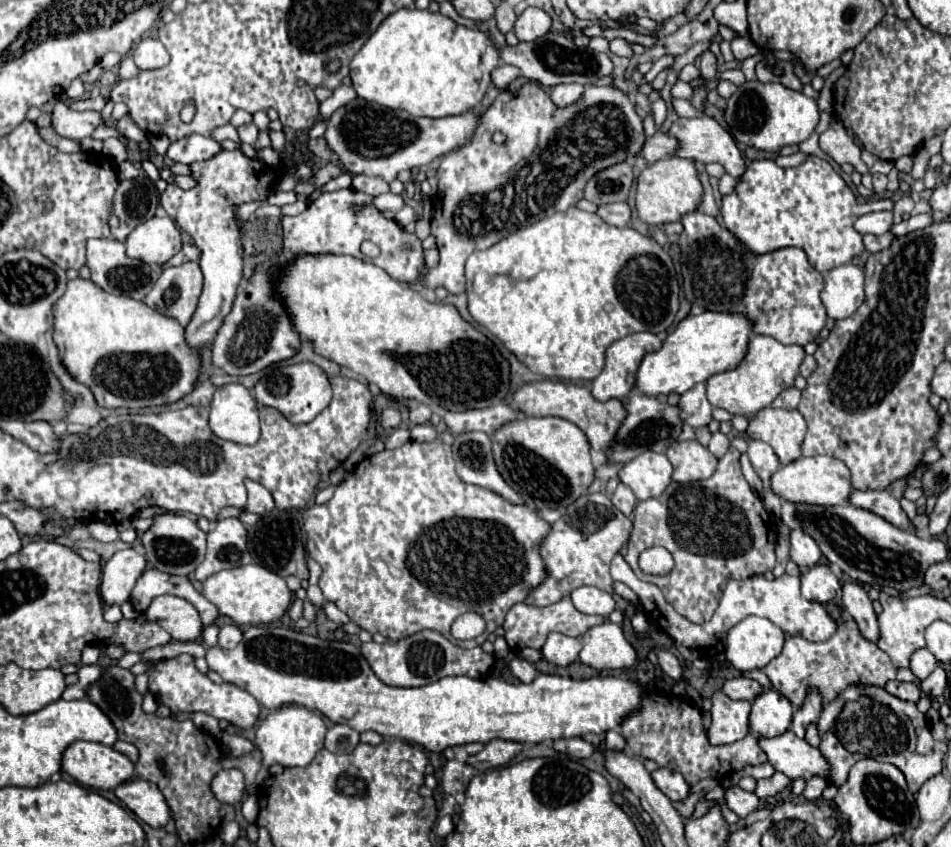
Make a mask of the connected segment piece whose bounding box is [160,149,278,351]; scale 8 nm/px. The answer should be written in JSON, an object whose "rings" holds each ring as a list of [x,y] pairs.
{"rings":[[[222,151],[204,163],[194,163],[192,175],[198,185],[190,191],[182,191],[178,185],[170,183],[168,189],[160,197],[160,205],[164,211],[176,221],[176,225],[192,235],[194,243],[202,251],[200,269],[204,275],[204,289],[196,307],[196,313],[186,333],[186,343],[202,351],[208,343],[214,341],[218,329],[224,323],[224,317],[230,313],[236,289],[242,279],[242,257],[238,251],[240,241],[240,225],[236,221],[236,207],[248,201],[266,199],[270,187],[276,183],[276,169],[266,167],[262,161],[248,159],[242,151]]]}

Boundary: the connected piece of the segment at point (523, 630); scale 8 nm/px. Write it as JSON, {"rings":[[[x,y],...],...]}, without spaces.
{"rings":[[[566,595],[562,597],[558,603],[554,605],[548,605],[548,607],[538,607],[538,605],[528,605],[528,603],[516,603],[508,615],[506,615],[506,621],[504,621],[504,639],[508,643],[508,647],[512,651],[522,651],[526,647],[532,647],[532,649],[542,649],[548,633],[552,631],[558,631],[558,633],[564,633],[568,637],[580,637],[584,631],[588,631],[590,627],[594,625],[600,625],[604,619],[598,617],[598,615],[584,615],[580,613],[572,599]]]}

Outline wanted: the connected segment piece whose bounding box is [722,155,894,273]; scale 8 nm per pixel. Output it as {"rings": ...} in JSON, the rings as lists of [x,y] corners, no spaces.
{"rings":[[[808,157],[794,169],[778,167],[772,159],[752,161],[738,179],[736,189],[722,197],[724,225],[752,251],[768,253],[778,247],[802,247],[810,265],[820,273],[850,263],[864,251],[862,235],[852,223],[870,211],[892,211],[892,199],[878,199],[860,205],[846,181],[820,157]]]}

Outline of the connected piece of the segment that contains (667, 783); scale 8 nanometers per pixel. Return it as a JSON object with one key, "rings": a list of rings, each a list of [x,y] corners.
{"rings":[[[656,769],[652,773],[656,787],[670,799],[670,801],[684,801],[690,795],[690,785],[678,771],[672,769]]]}

